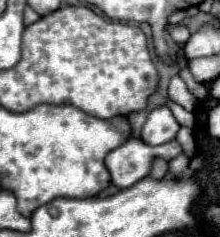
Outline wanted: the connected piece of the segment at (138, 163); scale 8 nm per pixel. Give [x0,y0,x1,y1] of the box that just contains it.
[105,138,183,188]

